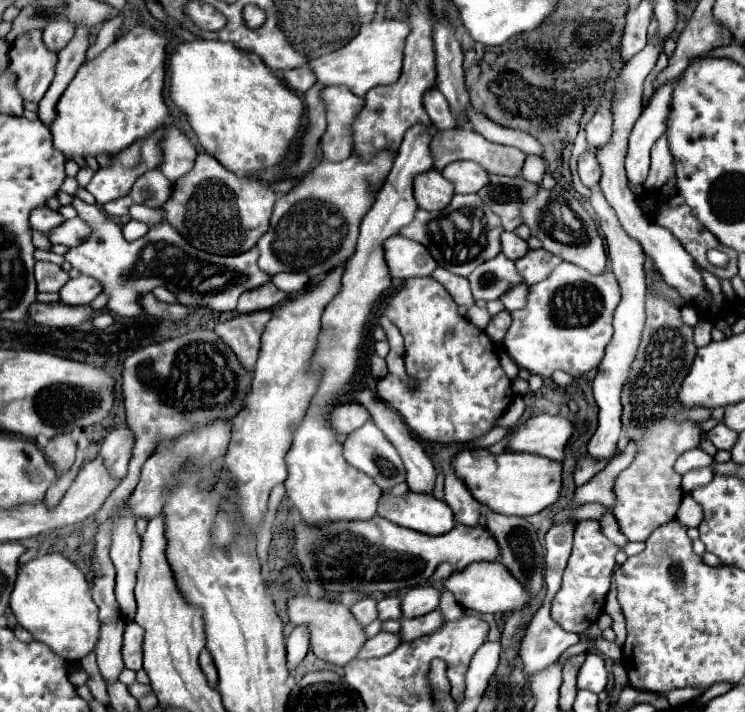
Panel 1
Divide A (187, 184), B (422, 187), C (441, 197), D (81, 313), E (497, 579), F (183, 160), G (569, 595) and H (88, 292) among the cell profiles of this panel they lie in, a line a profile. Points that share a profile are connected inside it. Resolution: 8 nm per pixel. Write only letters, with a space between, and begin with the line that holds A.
A
B C
D
E
F
G
H

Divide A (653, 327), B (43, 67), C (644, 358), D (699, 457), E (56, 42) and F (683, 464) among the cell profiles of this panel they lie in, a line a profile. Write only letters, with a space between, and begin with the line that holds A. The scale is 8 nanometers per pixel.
A C
B
D F
E

